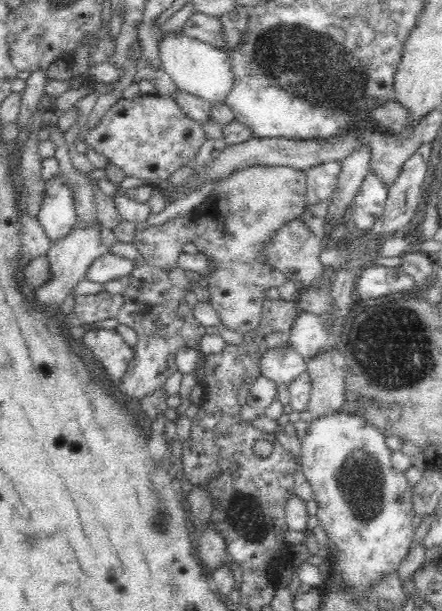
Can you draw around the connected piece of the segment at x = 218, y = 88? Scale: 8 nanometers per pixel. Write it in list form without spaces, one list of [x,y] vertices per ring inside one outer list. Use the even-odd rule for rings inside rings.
[[[181,33],[167,34],[159,40],[159,53],[163,69],[173,84],[192,96],[200,97],[212,104],[224,103],[233,86],[229,53],[208,43],[186,37]]]

